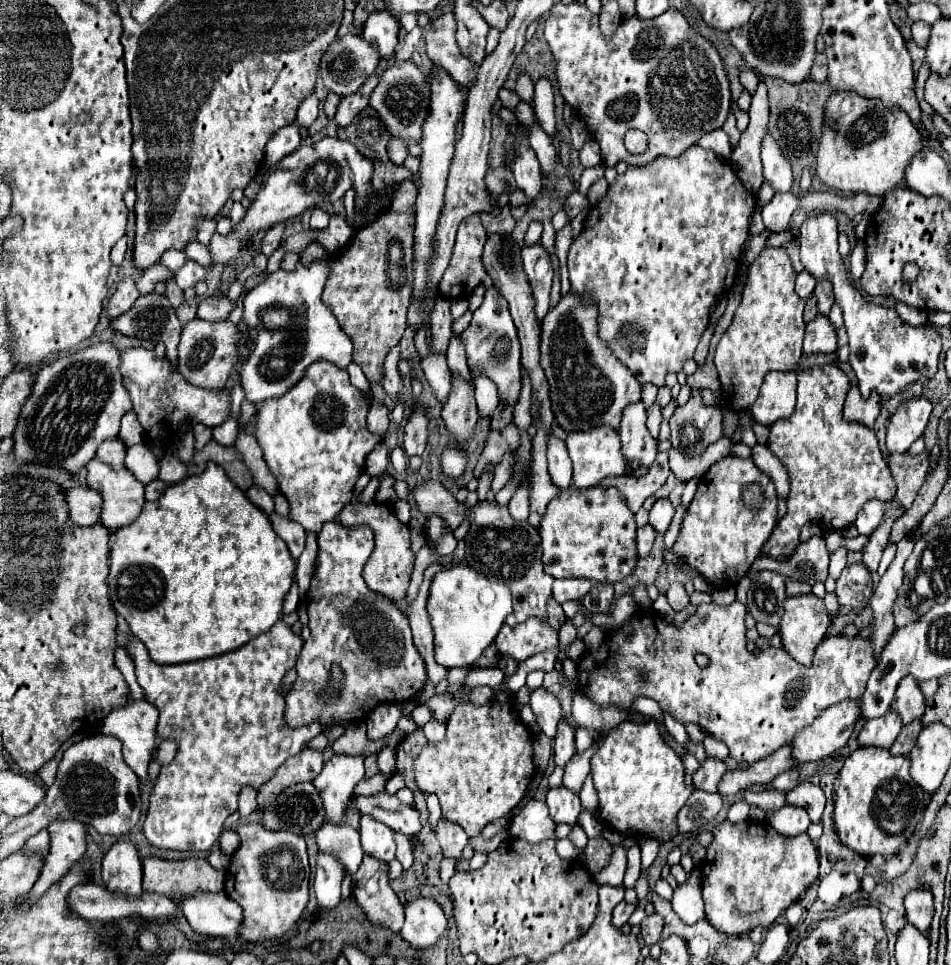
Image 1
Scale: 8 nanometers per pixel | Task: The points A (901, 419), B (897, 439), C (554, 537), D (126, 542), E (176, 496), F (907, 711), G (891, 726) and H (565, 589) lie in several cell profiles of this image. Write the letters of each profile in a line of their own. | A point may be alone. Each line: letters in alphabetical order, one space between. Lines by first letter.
A B
C
D E
F
G
H

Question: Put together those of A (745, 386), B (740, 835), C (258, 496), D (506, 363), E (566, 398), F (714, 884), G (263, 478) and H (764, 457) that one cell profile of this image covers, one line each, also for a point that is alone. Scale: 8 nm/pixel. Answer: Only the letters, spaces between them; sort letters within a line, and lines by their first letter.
A
B F
C
D
E
G
H

